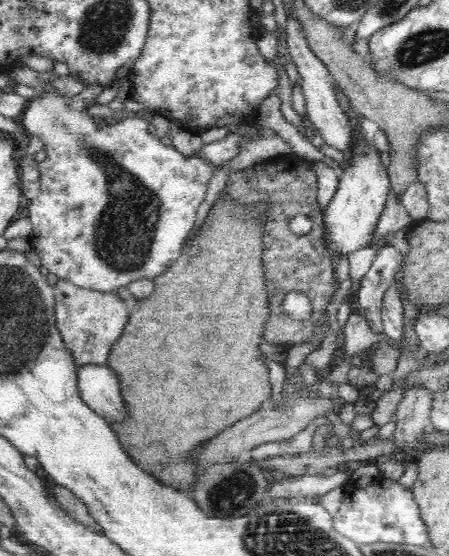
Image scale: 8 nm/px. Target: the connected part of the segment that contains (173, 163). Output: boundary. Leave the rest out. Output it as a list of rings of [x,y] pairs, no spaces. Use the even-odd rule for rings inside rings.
[[[53,70],[38,72],[40,86],[35,88],[35,94],[30,99],[26,100],[24,110],[19,115],[17,121],[22,130],[26,131],[29,138],[37,137],[43,143],[43,150],[46,152],[46,160],[38,163],[40,172],[40,192],[39,195],[32,200],[29,206],[29,219],[31,220],[33,229],[28,237],[31,248],[36,251],[36,254],[41,258],[41,264],[46,266],[52,274],[56,274],[62,280],[68,280],[82,288],[92,289],[100,292],[115,292],[120,286],[128,286],[130,283],[140,279],[153,279],[159,274],[162,274],[182,252],[184,244],[187,242],[188,234],[194,228],[196,222],[196,212],[198,206],[204,202],[206,192],[208,190],[208,182],[212,180],[212,176],[218,170],[224,170],[222,165],[214,165],[210,163],[201,153],[192,156],[184,156],[172,145],[167,146],[160,141],[160,138],[147,129],[147,122],[140,117],[132,115],[120,120],[110,121],[106,125],[102,120],[91,116],[87,108],[82,110],[73,109],[70,106],[72,97],[68,97],[62,92],[58,92],[52,83],[59,76]]]

